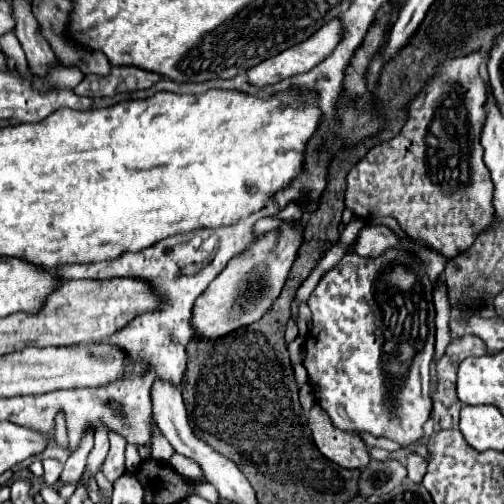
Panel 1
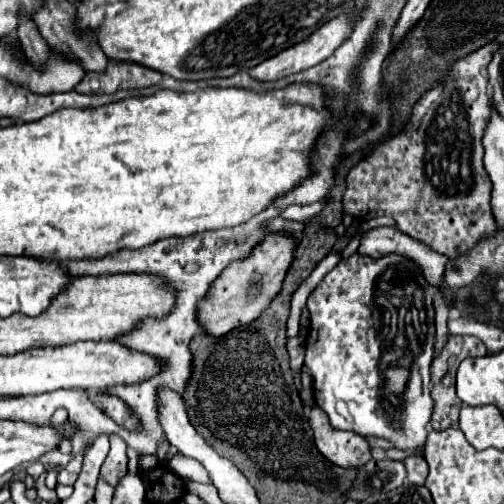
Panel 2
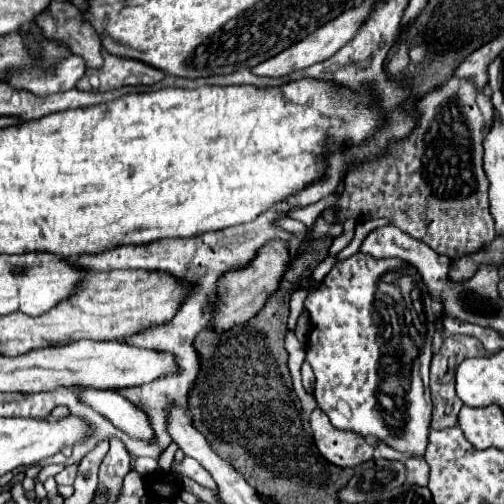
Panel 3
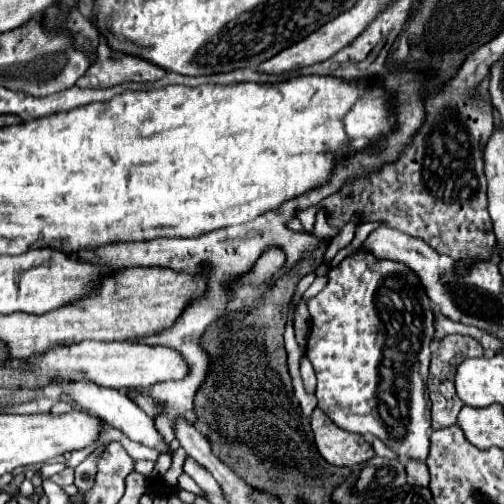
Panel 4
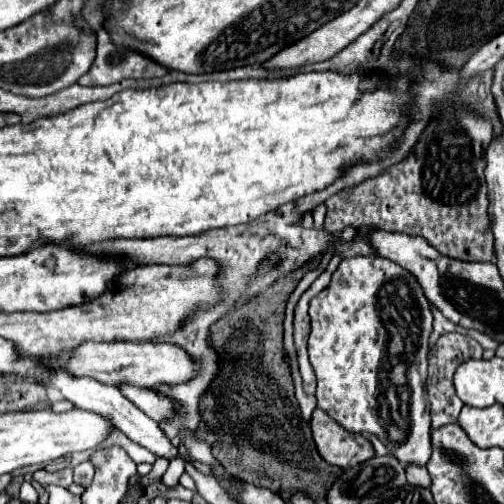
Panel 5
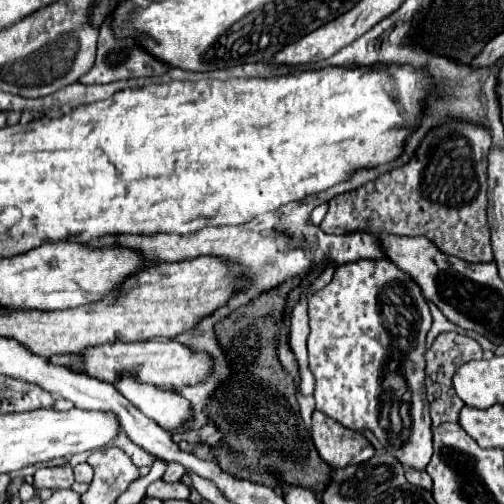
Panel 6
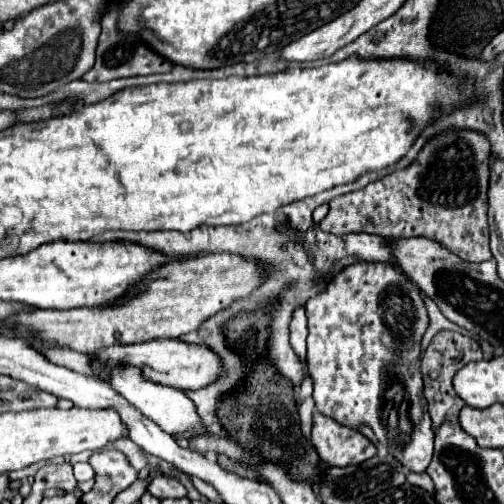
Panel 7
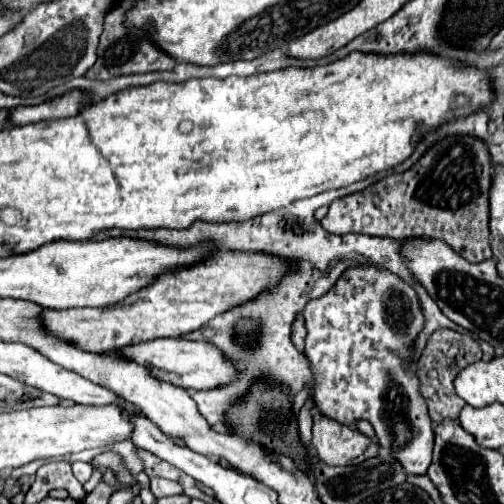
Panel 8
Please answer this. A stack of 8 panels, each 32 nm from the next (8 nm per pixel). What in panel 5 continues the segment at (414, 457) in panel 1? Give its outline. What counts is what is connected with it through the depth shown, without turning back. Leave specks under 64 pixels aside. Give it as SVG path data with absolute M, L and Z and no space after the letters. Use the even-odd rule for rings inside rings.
M408 464L406 466L406 478L412 486L424 486L430 488L430 476L426 466L418 466L418 464Z

